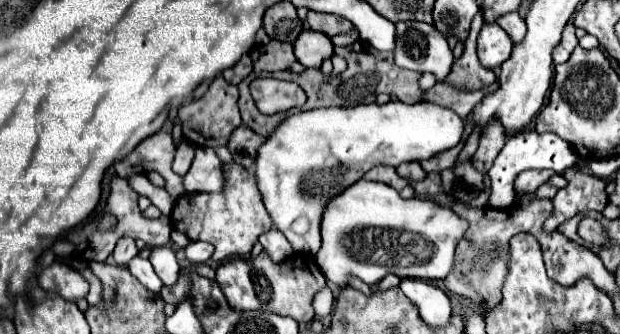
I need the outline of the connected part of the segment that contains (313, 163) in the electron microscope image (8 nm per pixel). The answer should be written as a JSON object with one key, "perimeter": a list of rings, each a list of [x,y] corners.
{"perimeter":[[[391,100],[387,104],[359,104],[353,108],[319,108],[309,112],[297,112],[289,116],[267,142],[259,148],[255,160],[255,176],[259,190],[263,194],[265,208],[273,220],[273,226],[285,234],[295,252],[317,254],[321,248],[319,220],[323,206],[329,198],[337,196],[343,188],[357,182],[373,166],[393,166],[397,168],[403,162],[421,162],[443,150],[449,150],[459,144],[463,136],[463,120],[449,108],[437,106],[433,102],[405,104]]]}

